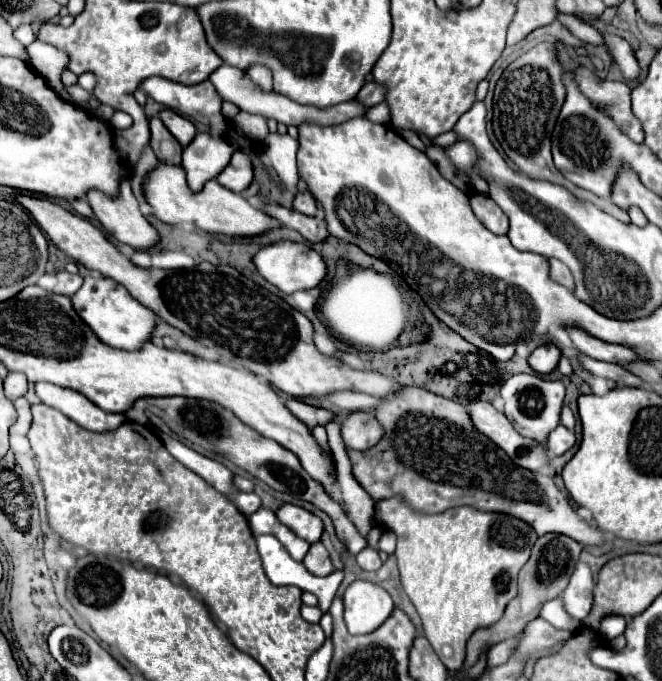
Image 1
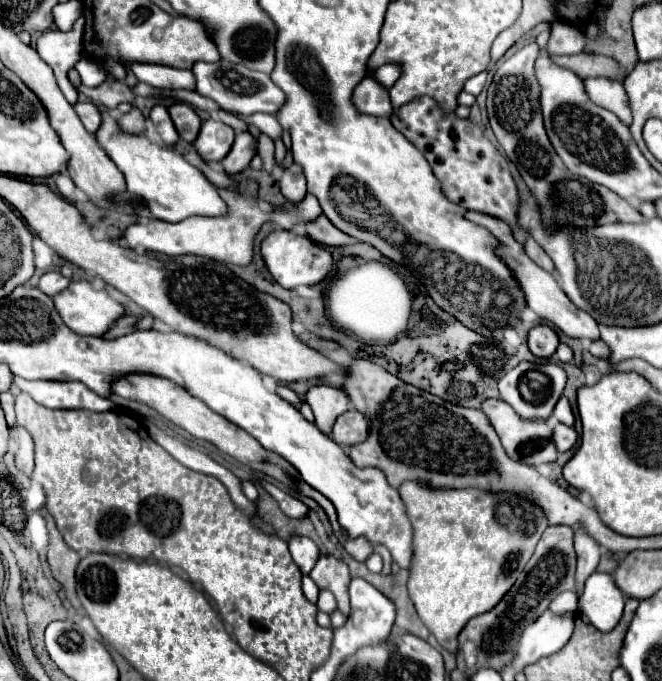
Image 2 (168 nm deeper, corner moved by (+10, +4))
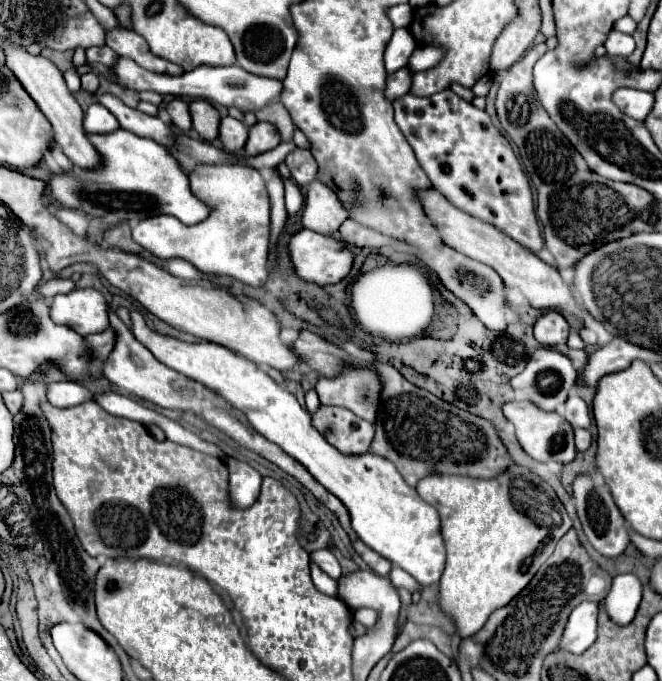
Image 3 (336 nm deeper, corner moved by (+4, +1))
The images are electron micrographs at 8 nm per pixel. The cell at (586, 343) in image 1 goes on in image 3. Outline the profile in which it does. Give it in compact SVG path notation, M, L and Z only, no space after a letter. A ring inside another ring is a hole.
M433 187L423 189L417 193L417 197L419 197L425 213L433 219L445 245L449 245L451 249L455 249L479 263L489 265L491 269L495 269L499 273L505 286L506 299L509 302L527 302L543 311L549 311L549 309L551 311L569 311L569 313L581 317L579 303L573 299L569 285L561 279L559 271L553 265L547 265L545 261L535 257L529 249L521 247L517 241L513 241L511 237L501 233L495 225L459 211L437 189L433 189Z

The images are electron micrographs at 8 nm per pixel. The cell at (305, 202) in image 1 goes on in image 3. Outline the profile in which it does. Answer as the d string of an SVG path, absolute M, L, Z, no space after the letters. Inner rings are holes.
M295 147L287 159L285 159L287 167L291 169L291 177L297 185L307 187L315 177L317 177L317 163L315 157L311 155L309 149L299 149Z

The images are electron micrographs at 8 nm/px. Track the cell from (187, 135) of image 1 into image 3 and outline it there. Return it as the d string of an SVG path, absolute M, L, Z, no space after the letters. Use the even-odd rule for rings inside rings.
M197 99L189 103L191 109L191 119L193 119L193 129L205 139L205 141L213 141L219 135L219 111L207 103L205 99Z

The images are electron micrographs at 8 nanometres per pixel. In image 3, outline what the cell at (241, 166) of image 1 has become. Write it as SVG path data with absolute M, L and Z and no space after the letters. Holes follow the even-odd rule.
M257 121L249 131L245 151L247 151L247 155L259 155L259 153L275 149L279 143L281 143L281 135L279 135L277 127L267 121Z

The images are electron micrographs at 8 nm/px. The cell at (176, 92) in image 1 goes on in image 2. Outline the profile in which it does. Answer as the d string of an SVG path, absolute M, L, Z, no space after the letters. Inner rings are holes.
M131 64L131 72L139 82L159 90L195 90L195 76L191 70L177 70L161 64Z

